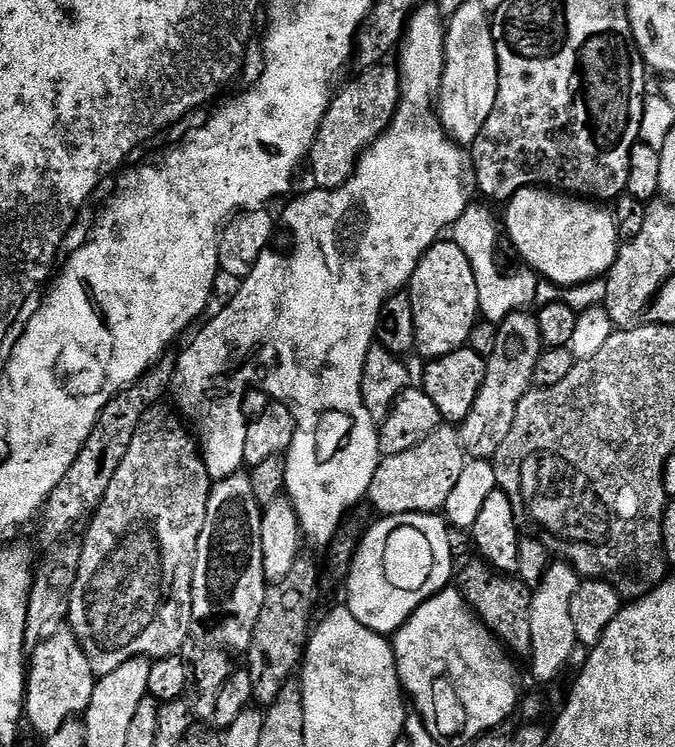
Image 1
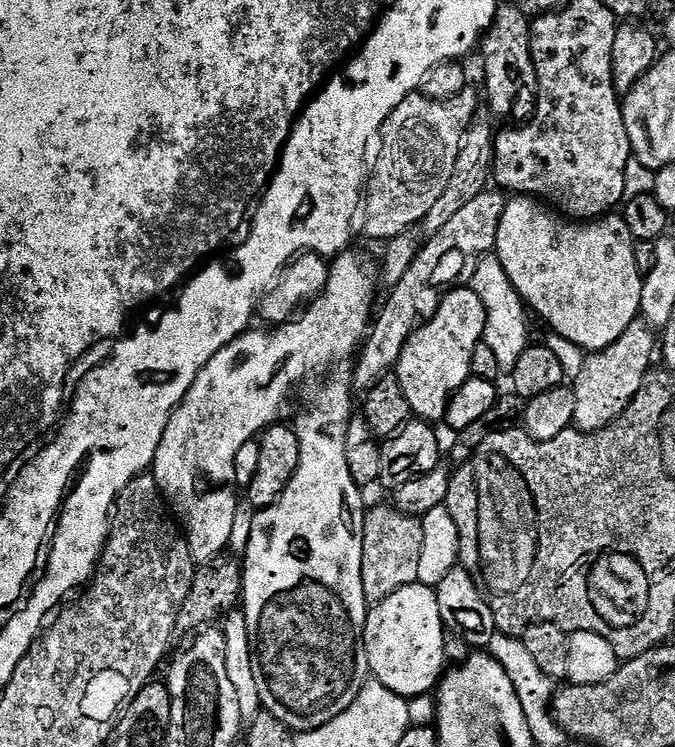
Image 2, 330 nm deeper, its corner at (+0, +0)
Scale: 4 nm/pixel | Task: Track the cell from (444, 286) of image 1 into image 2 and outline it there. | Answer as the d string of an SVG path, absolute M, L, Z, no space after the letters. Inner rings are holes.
M465 286L447 292L434 318L427 320L408 339L400 361L396 363L394 375L401 384L415 419L425 422L443 421L452 395L472 376L471 355L483 341L485 326L486 310L482 306L482 298L474 294L471 286Z

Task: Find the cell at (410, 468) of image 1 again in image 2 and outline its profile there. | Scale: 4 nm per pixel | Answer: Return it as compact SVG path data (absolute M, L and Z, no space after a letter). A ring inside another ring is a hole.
M395 506L367 509L364 517L364 537L362 538L362 590L369 605L380 604L402 586L410 586L418 581L418 562L423 554L423 526L415 516L407 516Z

